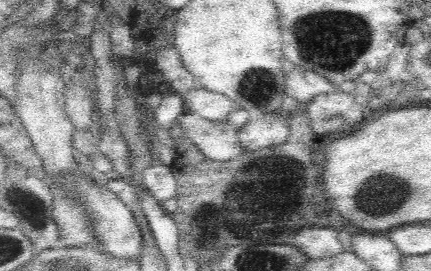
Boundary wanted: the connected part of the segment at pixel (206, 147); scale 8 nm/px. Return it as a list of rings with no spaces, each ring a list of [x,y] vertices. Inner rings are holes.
[[[185,111],[179,118],[183,136],[213,161],[225,162],[241,154],[238,130],[228,121],[210,121]]]

